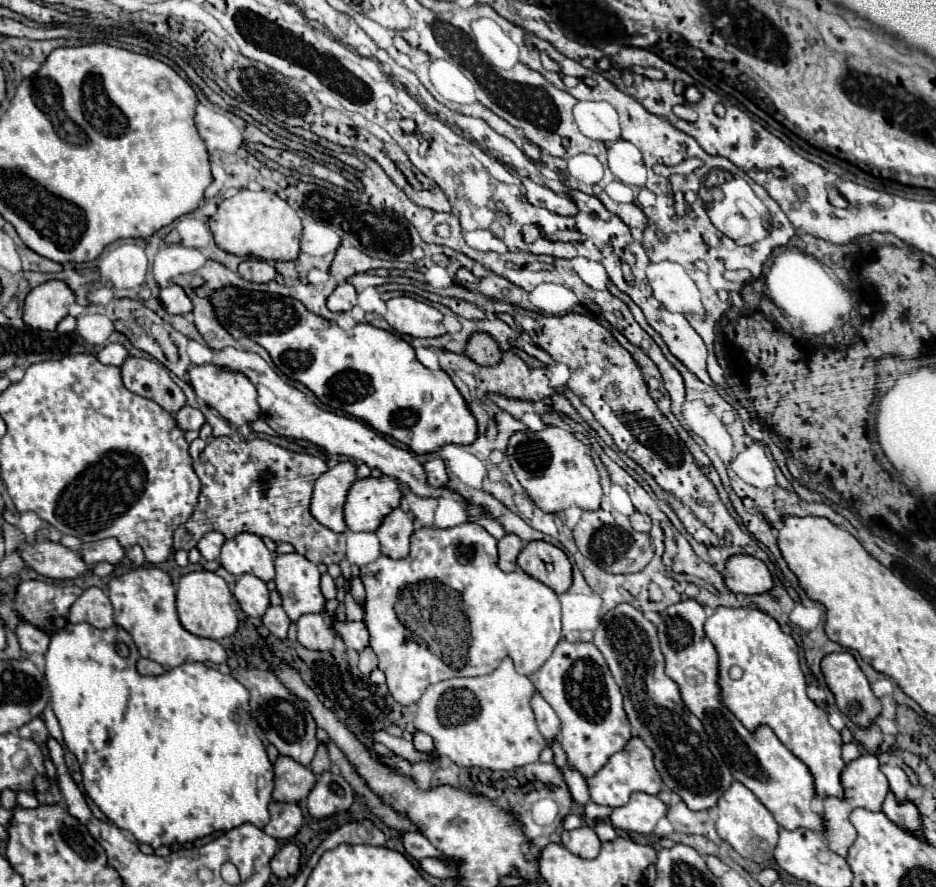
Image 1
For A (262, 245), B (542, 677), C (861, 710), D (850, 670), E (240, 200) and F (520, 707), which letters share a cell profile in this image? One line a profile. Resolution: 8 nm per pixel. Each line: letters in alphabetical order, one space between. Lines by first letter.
A E
B
C D
F

